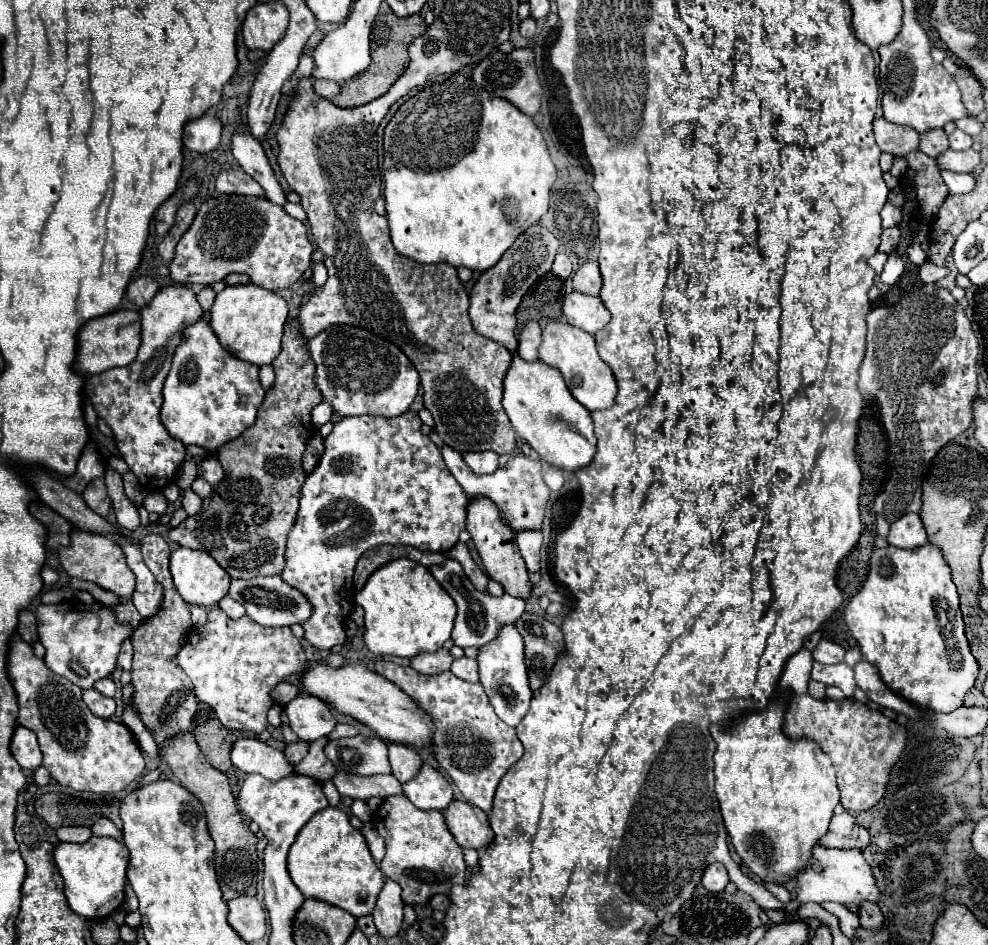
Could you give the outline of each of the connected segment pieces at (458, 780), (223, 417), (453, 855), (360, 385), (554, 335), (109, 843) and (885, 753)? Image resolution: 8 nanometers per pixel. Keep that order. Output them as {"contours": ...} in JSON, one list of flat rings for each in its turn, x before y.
{"contours":[[[386,660,376,662,376,672,396,686,404,688,404,692,412,696,420,704,420,708,434,718,436,730,432,736,432,752,436,760,442,764,452,782,460,788,464,798,470,804,488,812,492,808,494,792,500,778,514,762,522,758,522,744,516,738,516,730,496,716,482,684,460,680,450,670,428,676,416,672,410,666,398,666]],[[200,318,192,326,184,328,182,342,174,352,162,394,164,402,160,416,170,436,180,440,184,446,196,444,212,452,250,428,264,400,258,366,238,360,224,350,206,318]],[[396,794,384,798,374,824,386,842,386,854,378,868,400,884,404,904,426,906,434,894,448,894,454,884,466,884,464,850,456,844,442,812,418,810,404,794]],[[336,326,336,328,326,328,324,332,312,336,308,340,308,352,316,364,316,386,322,392,322,400,332,406,332,410,340,416,360,416,360,414,374,414,374,416,400,416,404,414,410,404,416,398,418,386,420,386,420,376,414,364,400,352,400,348,364,328,356,326]],[[548,322,546,328,542,330,540,360,562,372,564,382,566,382,568,390,572,392,572,396,582,406,586,406,590,412,614,406,618,384,614,380,610,366,598,356,594,338,588,332,582,332,580,328,574,328,564,322]],[[92,836,84,844,60,842,54,848,54,862,64,878,64,894,72,912,84,918,110,916,124,900,128,848,114,838]],[[796,694,790,700,784,732,792,738,806,736,816,740,832,758,838,770,840,804,844,810,868,810,884,796,890,768,898,762,906,744,906,728,854,698,836,702,828,698,816,700,810,694]]]}

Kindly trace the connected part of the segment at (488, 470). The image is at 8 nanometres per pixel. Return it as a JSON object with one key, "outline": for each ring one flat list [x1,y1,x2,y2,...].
{"outline":[[464,452,462,458,472,468,474,474,492,474,498,468,496,452]]}

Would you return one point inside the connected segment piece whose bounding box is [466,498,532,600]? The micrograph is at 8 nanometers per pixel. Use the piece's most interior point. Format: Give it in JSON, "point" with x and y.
{"point":[496,543]}

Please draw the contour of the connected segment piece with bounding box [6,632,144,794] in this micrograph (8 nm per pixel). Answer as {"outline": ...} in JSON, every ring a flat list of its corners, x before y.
{"outline":[[18,632,10,640,6,670,8,670,10,682,16,690,16,696,18,696,18,724,36,732,40,750,44,754,42,766,48,768,50,776,56,782,60,782,62,786,70,786,74,790,88,790,88,792,96,792,96,794,114,794,114,792,124,790,130,782,140,778,140,774,144,772,144,758,142,758,142,752,140,752,132,732,122,722,116,722,110,718,104,720,104,718,94,716,88,710,88,706,82,702,80,688,76,688,76,684,72,684,70,680,56,676,44,664,42,658,36,658,32,646,28,642,24,642]]}

